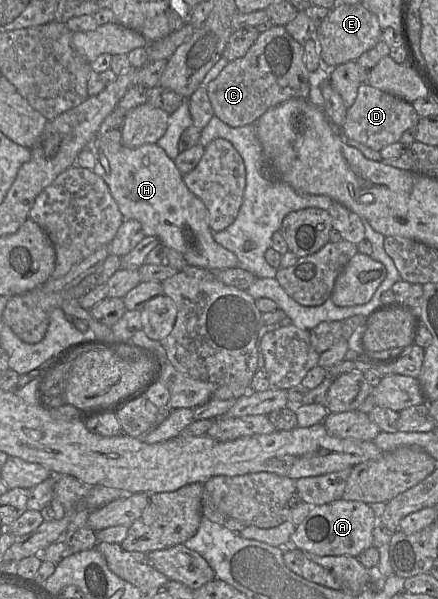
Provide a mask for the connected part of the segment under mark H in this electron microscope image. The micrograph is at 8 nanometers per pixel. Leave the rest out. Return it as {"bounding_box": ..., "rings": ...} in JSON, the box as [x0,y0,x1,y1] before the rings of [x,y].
{"bounding_box":[88,137,238,271],"rings":[[[96,137],[89,142],[88,147],[95,157],[93,173],[98,175],[108,186],[111,196],[118,205],[124,220],[136,220],[143,229],[145,236],[155,236],[159,243],[178,251],[190,266],[204,268],[210,271],[236,268],[238,259],[212,237],[209,226],[209,212],[204,203],[185,185],[183,175],[178,171],[174,161],[157,144],[144,144],[137,148],[127,148],[123,145],[104,145]]]}

